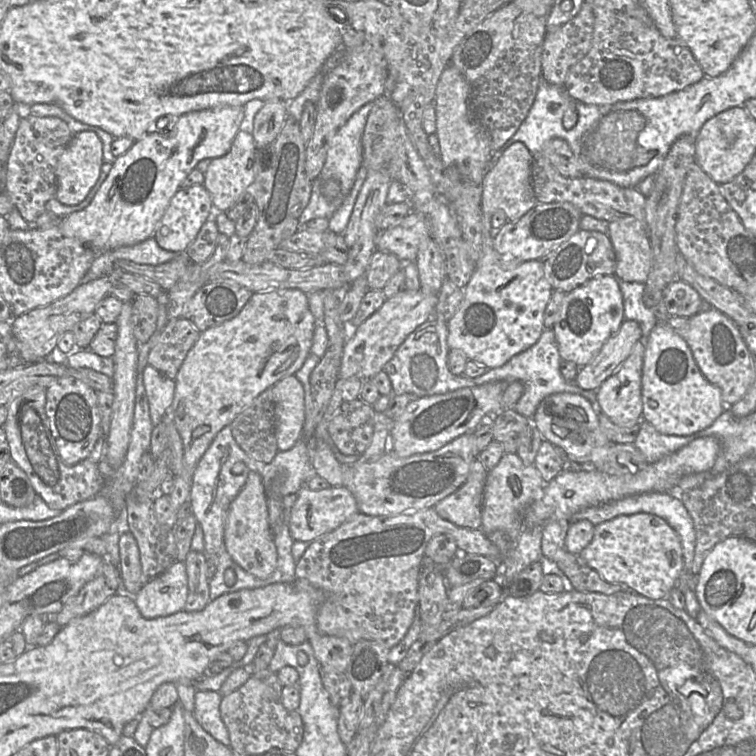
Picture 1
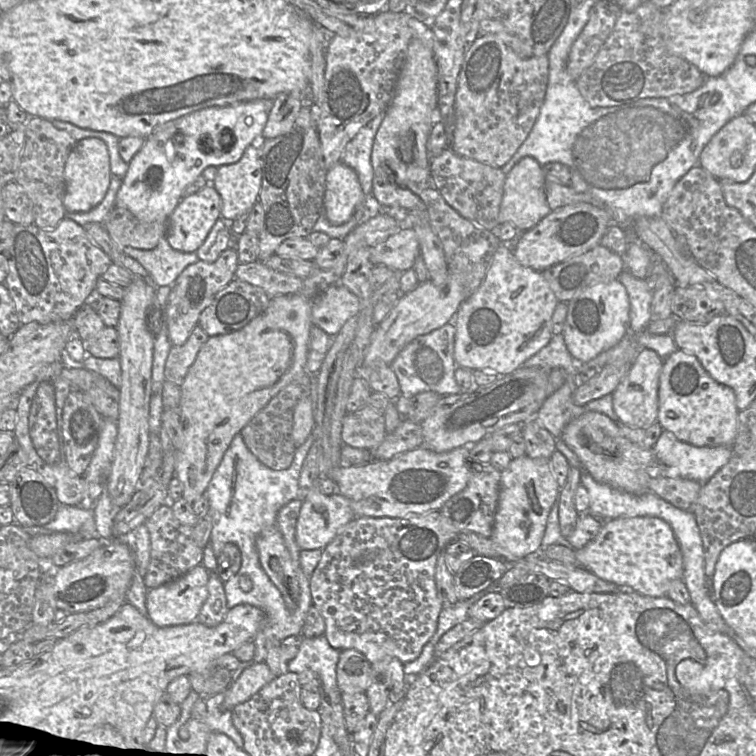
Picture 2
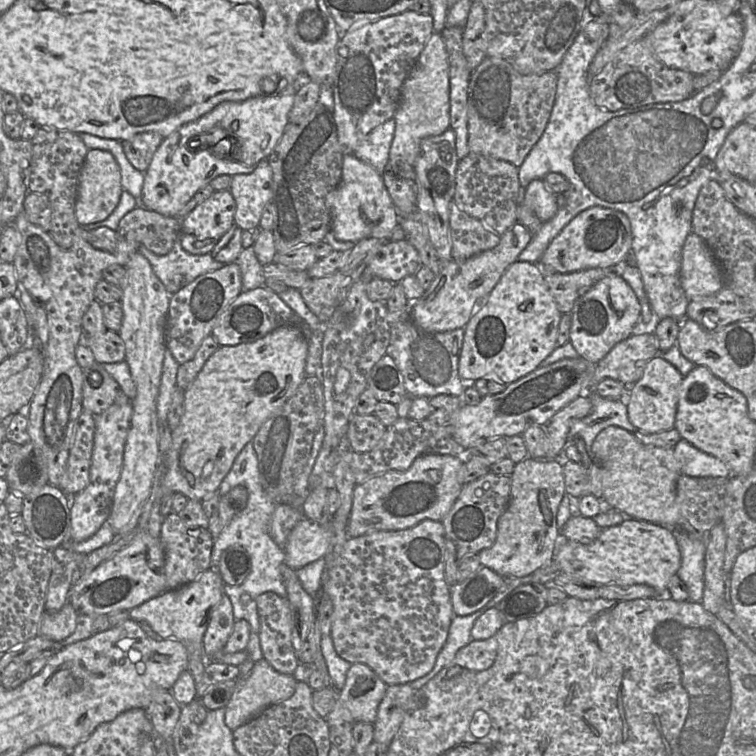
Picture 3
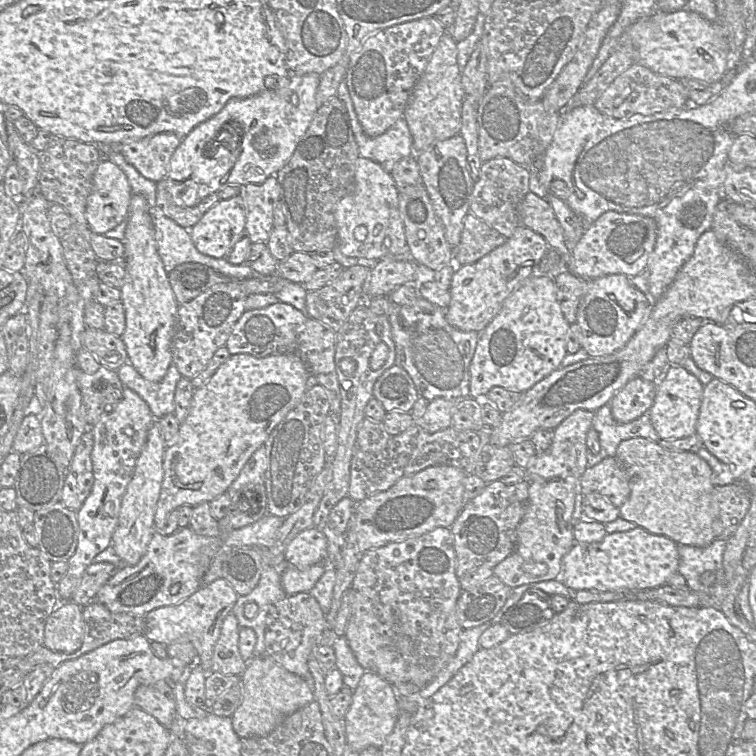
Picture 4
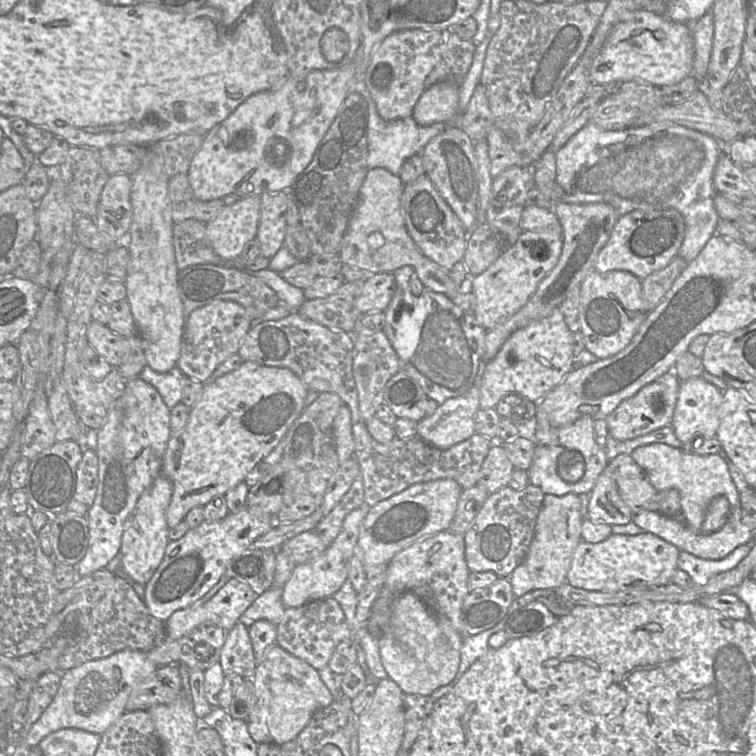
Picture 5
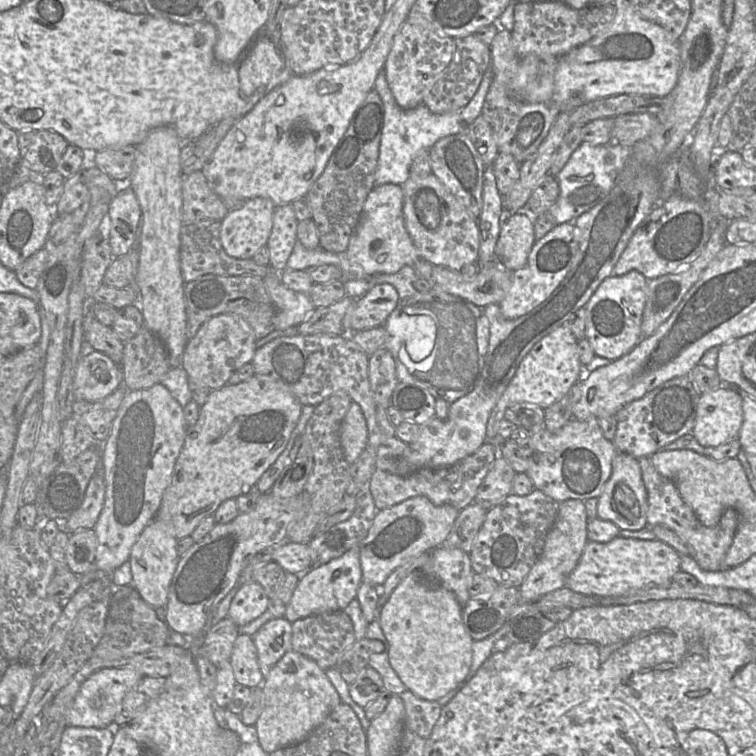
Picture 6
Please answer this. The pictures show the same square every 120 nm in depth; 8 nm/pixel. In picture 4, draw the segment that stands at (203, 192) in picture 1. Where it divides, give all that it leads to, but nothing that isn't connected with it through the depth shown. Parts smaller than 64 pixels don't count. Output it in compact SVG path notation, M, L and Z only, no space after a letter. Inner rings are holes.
M239 195L221 199L189 229L191 240L202 254L225 258L245 231L246 207Z

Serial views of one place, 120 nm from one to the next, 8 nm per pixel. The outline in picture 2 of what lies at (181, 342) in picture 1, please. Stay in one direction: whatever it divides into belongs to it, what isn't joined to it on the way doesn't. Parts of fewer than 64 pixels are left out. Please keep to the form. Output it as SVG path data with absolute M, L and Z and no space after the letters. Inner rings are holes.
M197 325L188 340L181 346L171 346L166 363L165 378L177 386L181 386L189 368L209 336Z

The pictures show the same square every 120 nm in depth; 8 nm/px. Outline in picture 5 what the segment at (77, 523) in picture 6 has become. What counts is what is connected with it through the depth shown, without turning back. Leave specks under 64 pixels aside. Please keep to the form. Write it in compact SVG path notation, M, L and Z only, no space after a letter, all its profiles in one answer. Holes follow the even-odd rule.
M87 447L76 469L75 490L67 511L85 517L94 502L98 481L98 457L93 448Z

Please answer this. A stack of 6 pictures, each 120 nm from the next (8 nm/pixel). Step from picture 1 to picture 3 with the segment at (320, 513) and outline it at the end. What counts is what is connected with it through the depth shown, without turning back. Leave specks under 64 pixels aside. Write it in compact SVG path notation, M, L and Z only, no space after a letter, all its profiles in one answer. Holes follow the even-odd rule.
M303 517L289 534L284 550L285 563L297 570L327 556L332 550L332 531Z

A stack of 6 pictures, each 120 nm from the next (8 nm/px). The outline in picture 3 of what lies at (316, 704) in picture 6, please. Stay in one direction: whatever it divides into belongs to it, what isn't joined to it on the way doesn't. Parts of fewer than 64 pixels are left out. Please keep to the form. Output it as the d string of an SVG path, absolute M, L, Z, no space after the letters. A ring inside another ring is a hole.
M262 658L255 663L245 678L239 680L233 696L225 706L225 724L233 731L258 715L266 707L290 698L295 691L297 682L292 674L276 671L267 660Z

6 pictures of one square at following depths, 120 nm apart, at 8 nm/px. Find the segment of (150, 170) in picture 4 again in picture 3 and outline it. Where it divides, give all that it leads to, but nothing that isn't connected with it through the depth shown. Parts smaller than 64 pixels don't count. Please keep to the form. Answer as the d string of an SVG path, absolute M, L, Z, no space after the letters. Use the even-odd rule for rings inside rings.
M143 132L136 134L130 140L122 141L122 145L132 166L144 173L163 140L164 137L156 132Z

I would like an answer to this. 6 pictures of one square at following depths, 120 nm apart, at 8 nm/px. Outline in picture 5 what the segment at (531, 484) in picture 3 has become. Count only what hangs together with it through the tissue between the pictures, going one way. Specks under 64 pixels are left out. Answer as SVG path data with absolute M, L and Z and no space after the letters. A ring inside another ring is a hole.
M545 494L537 517L533 540L524 561L509 576L514 596L537 589L556 589L566 583L573 552L581 539L581 502L579 495Z

